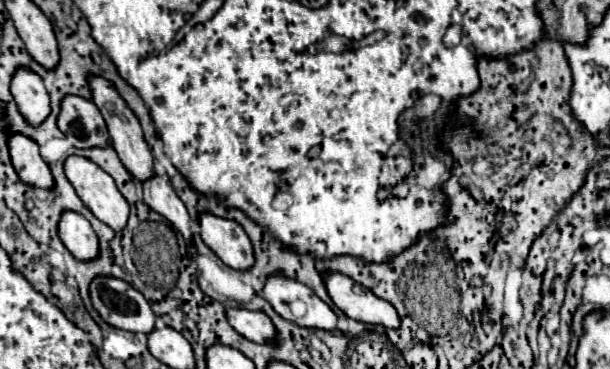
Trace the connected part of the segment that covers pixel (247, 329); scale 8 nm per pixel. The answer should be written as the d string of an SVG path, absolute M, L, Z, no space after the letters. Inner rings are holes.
M228 307L226 309L228 323L246 339L254 343L264 343L266 339L272 341L276 335L276 329L270 321L270 317L262 311L248 311L244 307Z

